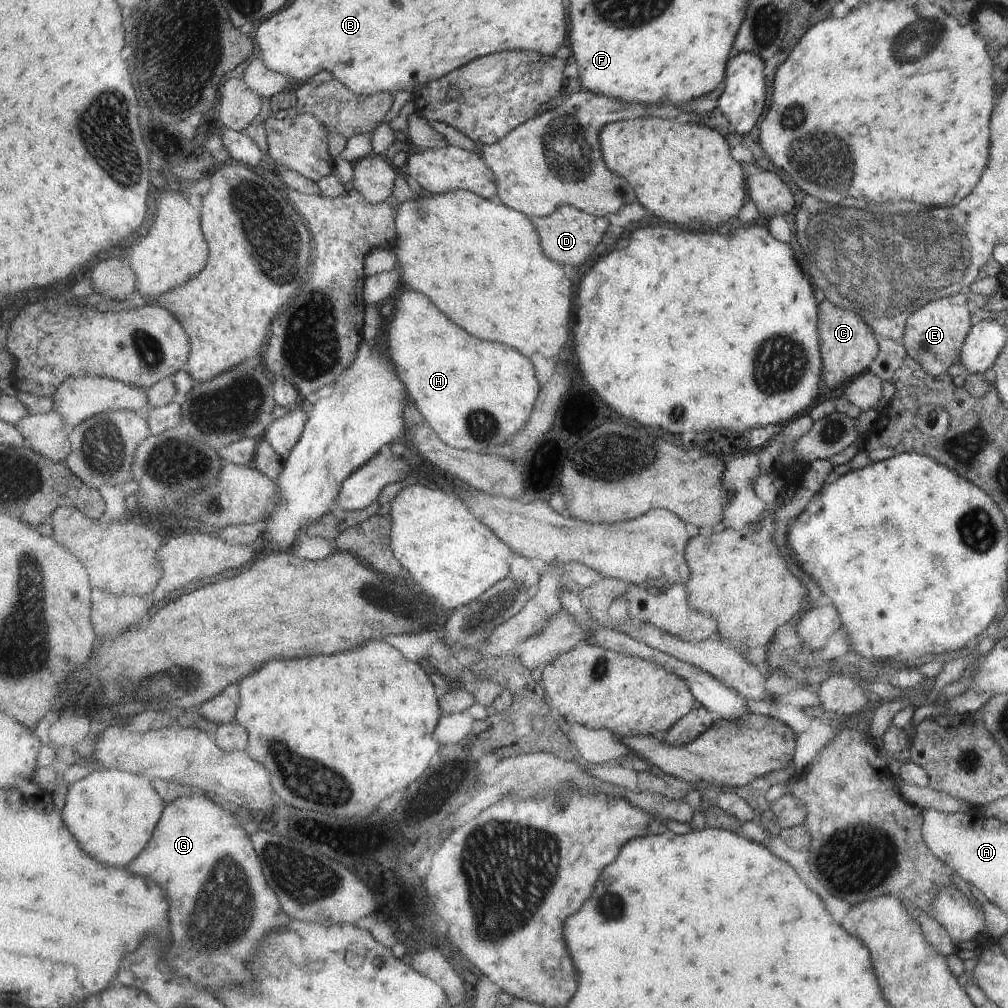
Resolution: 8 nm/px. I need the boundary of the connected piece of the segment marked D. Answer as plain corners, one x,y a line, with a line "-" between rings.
563,205
551,216
534,217
533,220
535,228
539,228
539,234
543,236
545,255
559,264
571,264
575,269
587,262
587,258
609,230
608,217
598,217
571,205

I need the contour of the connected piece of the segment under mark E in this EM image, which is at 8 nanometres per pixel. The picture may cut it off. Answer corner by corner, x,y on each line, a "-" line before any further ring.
961,291
929,301
905,319
904,333
900,339
906,356
914,360
930,377
945,373
951,364
958,361
961,345
971,326
967,301

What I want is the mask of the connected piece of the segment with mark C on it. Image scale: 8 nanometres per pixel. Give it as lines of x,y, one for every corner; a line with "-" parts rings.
822,300
818,304
816,329
819,356
823,364
820,368
823,373
820,378
820,384
827,391
842,388
849,380
868,370
871,361
878,353
877,338
864,323
864,320
857,313
837,308
828,300

